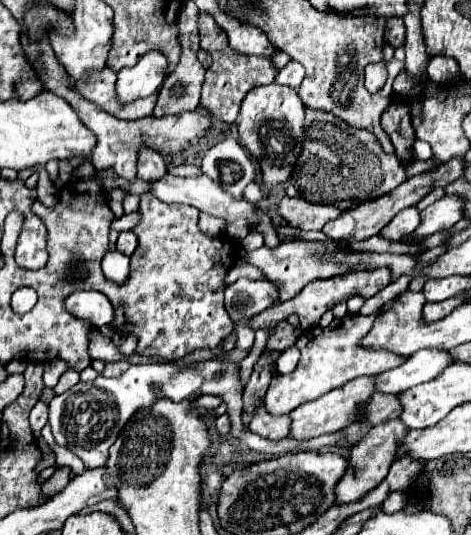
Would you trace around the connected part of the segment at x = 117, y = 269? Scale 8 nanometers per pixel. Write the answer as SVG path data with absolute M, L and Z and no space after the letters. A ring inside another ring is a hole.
M109 251L103 257L103 273L109 281L123 285L129 279L129 257L119 251Z

